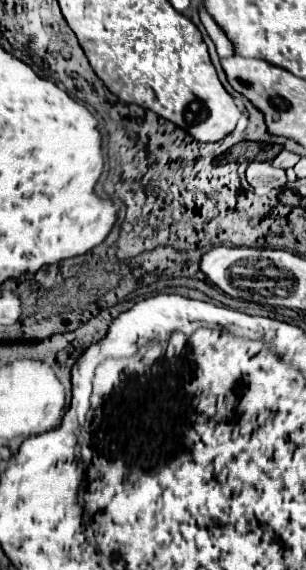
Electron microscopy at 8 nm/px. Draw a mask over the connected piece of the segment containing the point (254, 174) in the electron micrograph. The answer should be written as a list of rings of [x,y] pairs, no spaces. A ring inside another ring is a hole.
[[[253,161],[247,167],[247,181],[249,185],[271,185],[271,187],[283,187],[287,183],[287,175],[283,169],[275,169],[271,163],[259,163]]]

